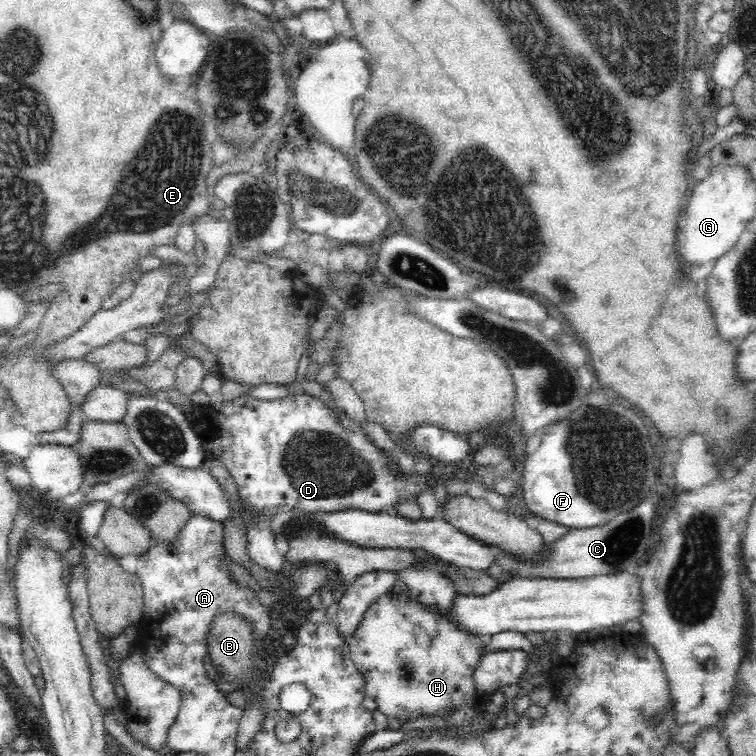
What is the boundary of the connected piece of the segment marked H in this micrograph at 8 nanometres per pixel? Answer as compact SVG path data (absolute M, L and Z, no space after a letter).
M399 584L403 591L397 597L386 593L371 604L363 615L358 628L347 640L352 662L362 674L365 683L365 696L374 699L377 710L388 718L393 718L396 725L406 720L415 720L419 716L442 716L450 708L488 707L488 696L477 695L475 672L482 662L482 640L480 635L473 635L466 629L456 628L453 620L437 615L433 611L409 598L406 584Z

